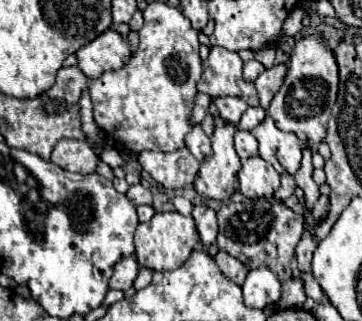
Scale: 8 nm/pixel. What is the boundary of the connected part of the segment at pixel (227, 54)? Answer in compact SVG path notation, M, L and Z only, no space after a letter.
M213 46L209 56L203 60L203 76L197 90L207 92L211 98L237 96L249 106L259 106L253 82L243 78L243 60L239 54L219 46Z

